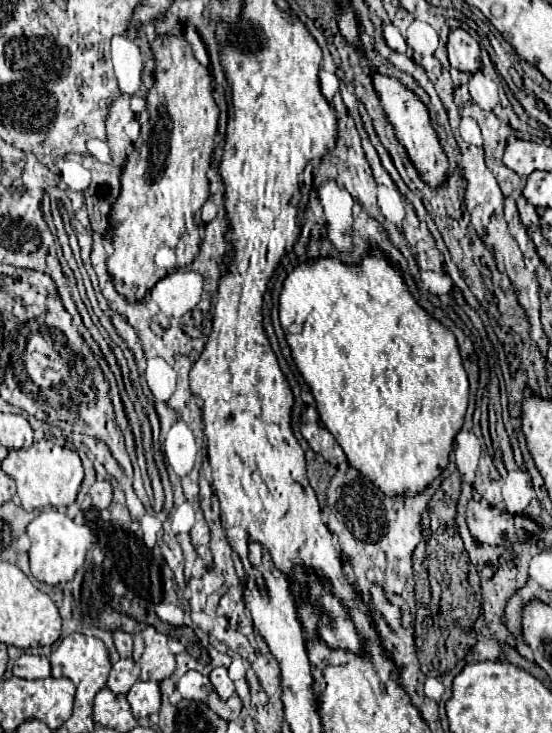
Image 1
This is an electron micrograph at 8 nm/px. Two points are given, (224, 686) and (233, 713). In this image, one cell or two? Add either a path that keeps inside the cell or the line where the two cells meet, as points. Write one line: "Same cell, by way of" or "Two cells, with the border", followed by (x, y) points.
Two cells, with the border (214, 692), (217, 692), (221, 696), (221, 699), (226, 700), (229, 699), (229, 697), (231, 697), (233, 693), (236, 692)

